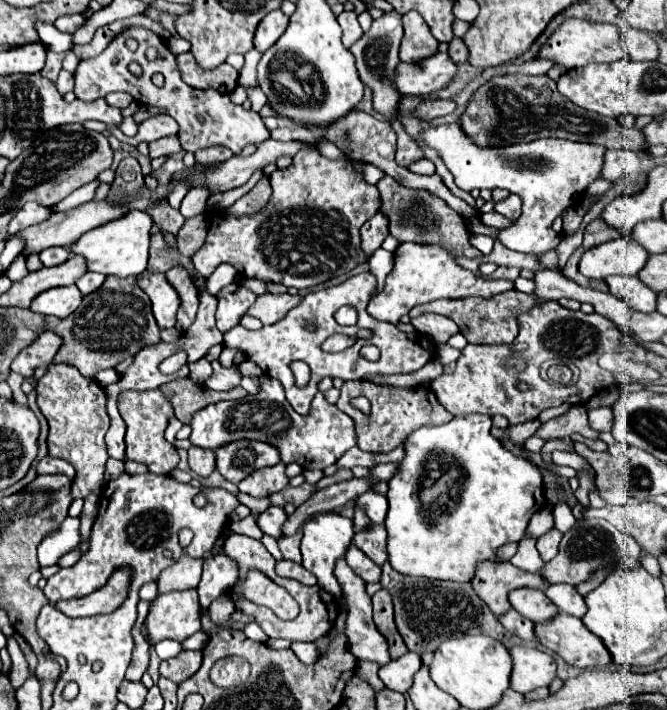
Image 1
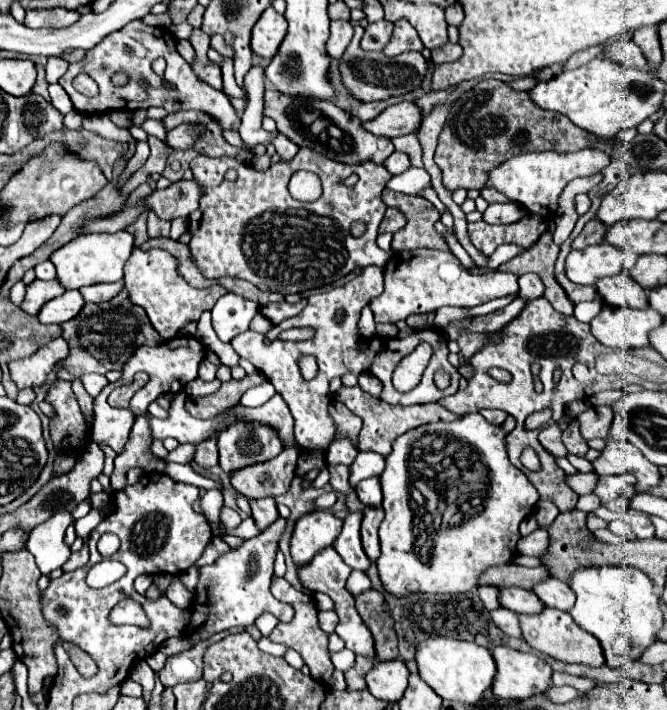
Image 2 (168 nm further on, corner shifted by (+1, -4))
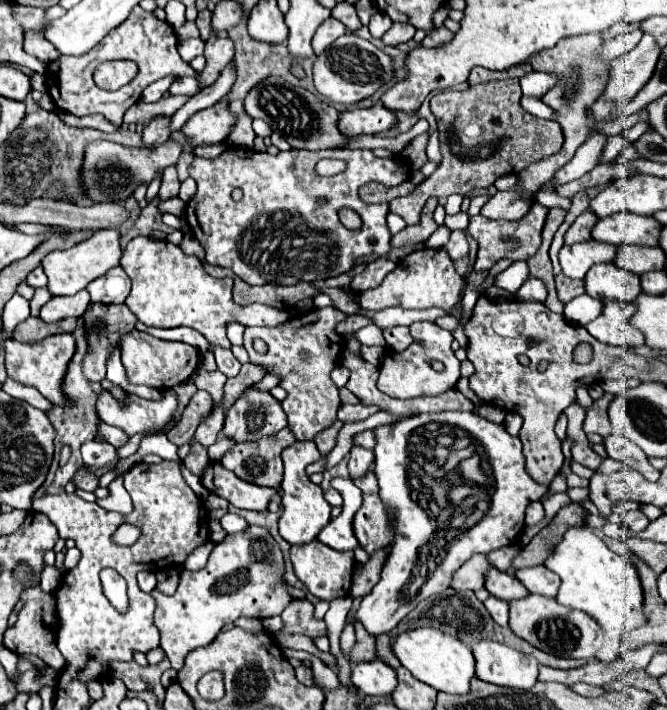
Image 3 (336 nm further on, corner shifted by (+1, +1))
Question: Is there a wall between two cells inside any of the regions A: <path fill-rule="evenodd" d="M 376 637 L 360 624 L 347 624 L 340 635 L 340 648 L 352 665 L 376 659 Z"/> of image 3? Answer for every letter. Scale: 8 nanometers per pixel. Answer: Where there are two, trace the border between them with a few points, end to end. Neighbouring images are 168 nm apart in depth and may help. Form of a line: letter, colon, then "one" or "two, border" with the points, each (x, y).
A: two, border (354, 625), (355, 639), (348, 652), (348, 658)

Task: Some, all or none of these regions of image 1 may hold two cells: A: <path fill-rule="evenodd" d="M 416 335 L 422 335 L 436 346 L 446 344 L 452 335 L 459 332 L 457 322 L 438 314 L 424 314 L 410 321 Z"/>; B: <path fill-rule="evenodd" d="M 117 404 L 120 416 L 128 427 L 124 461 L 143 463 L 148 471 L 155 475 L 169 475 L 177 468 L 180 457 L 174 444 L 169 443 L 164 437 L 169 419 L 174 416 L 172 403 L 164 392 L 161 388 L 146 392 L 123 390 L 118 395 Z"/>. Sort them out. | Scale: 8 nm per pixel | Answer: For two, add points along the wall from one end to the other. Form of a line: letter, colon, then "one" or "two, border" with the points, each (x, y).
A: one
B: one

